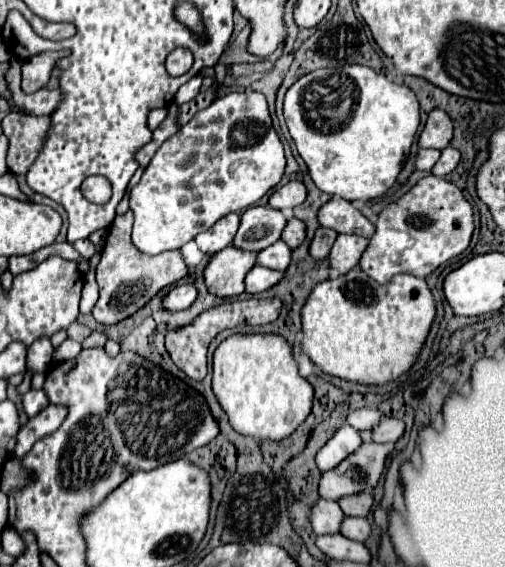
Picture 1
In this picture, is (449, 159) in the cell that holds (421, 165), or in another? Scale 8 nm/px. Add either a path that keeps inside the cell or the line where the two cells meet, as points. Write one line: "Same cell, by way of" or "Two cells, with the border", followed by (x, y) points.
Two cells, with the border (431, 172), (432, 167), (440, 158), (441, 150)

